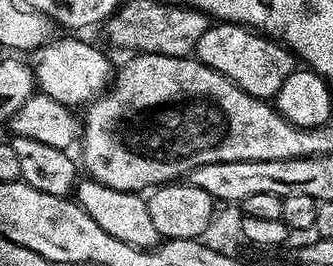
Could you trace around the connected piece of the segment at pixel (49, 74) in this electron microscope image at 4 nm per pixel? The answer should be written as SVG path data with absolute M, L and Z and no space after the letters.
M54 38L48 44L28 53L27 63L39 91L55 98L55 102L70 106L88 106L109 90L115 75L115 64L112 64L95 45L88 44L85 40Z

